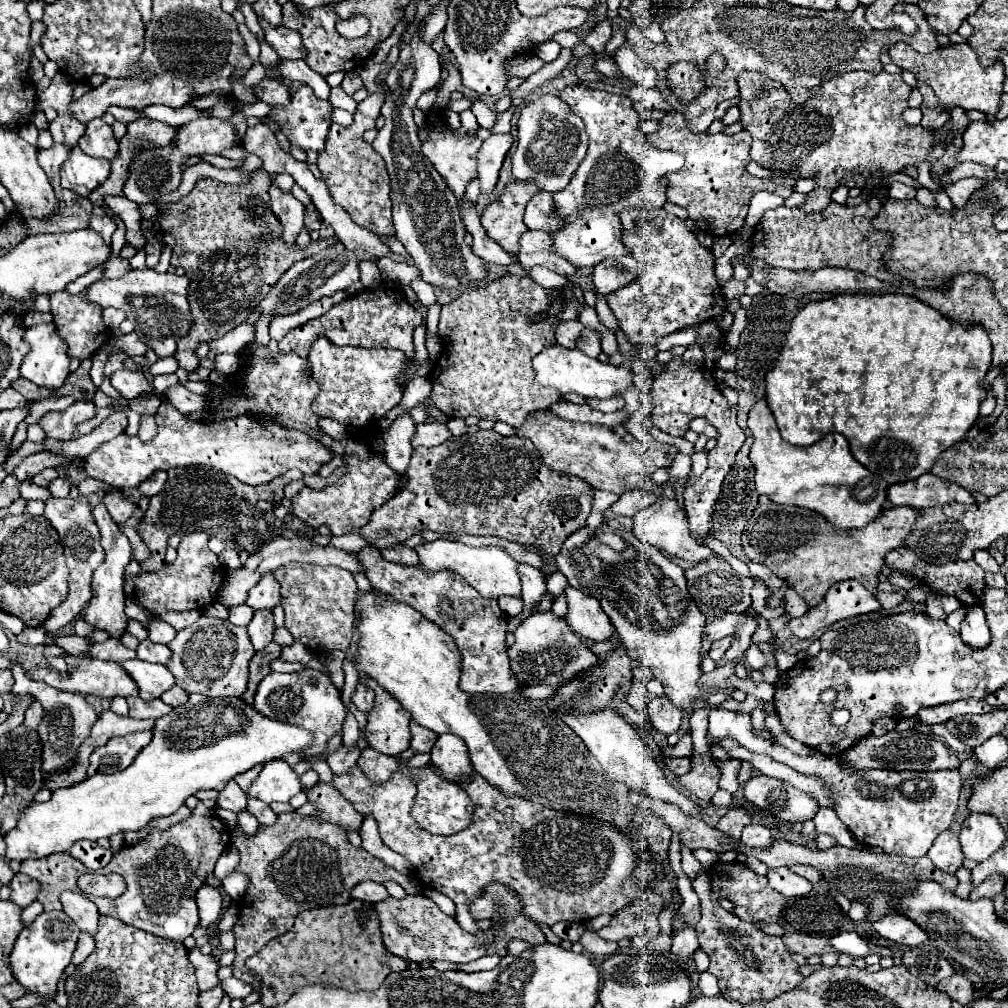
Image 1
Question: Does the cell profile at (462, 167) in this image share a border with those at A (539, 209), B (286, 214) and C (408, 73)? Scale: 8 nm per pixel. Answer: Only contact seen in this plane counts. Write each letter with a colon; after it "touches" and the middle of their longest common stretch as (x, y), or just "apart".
A: apart
B: apart
C: touches (438, 173)

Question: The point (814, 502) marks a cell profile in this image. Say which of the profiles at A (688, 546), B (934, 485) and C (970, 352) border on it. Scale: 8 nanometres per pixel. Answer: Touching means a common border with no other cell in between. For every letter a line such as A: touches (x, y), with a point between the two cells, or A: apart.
A: apart
B: touches (885, 494)
C: touches (820, 439)

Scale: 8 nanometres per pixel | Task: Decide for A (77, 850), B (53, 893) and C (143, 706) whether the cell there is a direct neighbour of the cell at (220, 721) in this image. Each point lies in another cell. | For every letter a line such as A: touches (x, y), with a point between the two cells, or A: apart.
A: touches (82, 839)
B: touches (44, 856)
C: touches (165, 714)

